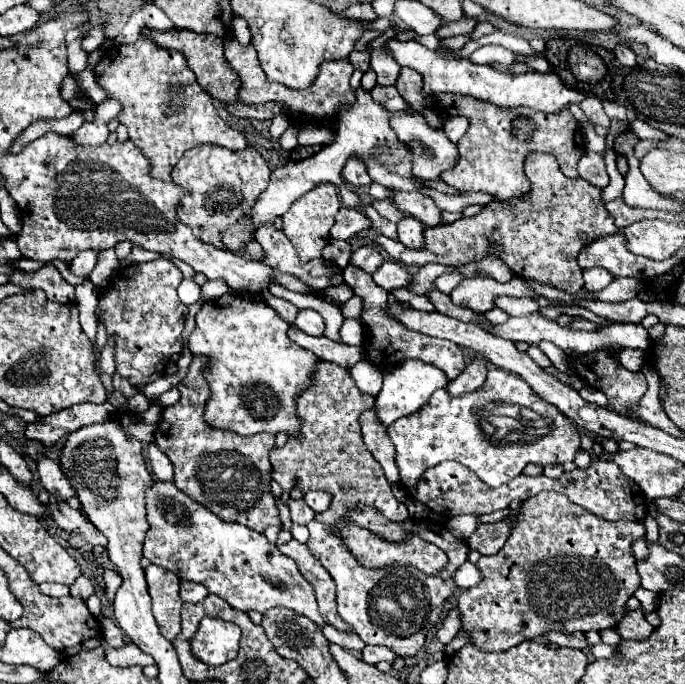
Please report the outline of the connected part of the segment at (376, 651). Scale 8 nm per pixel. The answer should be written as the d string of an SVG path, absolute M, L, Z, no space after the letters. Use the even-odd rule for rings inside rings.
M365 646L365 650L363 650L363 660L367 664L377 664L381 660L393 664L395 658L397 658L397 654L391 652L387 646Z

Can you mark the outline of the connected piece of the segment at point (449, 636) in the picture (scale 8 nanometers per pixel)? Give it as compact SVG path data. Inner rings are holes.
M453 608L453 610L447 614L447 618L443 620L441 628L437 630L437 640L439 640L443 646L447 646L447 644L457 636L457 632L459 632L459 612L457 612L457 608Z

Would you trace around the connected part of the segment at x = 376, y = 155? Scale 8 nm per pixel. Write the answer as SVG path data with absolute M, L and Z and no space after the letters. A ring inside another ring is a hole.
M361 88L357 90L357 102L353 104L353 108L345 110L341 116L337 116L337 124L339 124L339 128L337 128L337 138L333 144L325 146L315 156L309 156L303 160L289 160L287 164L283 164L271 172L271 182L269 182L267 190L261 192L259 198L255 200L253 210L247 216L243 216L243 220L239 220L239 224L235 224L235 228L227 228L227 232L223 232L223 244L227 250L237 252L239 248L243 248L243 244L249 244L251 240L255 240L255 232L263 224L273 224L275 218L283 216L299 196L303 196L305 192L309 192L317 184L331 182L335 186L343 186L343 180L339 180L339 174L351 154L357 154L367 164L373 182L377 182L385 188L401 190L401 192L423 192L423 194L431 196L433 202L447 212L461 212L461 208L465 208L465 206L471 206L471 204L483 206L483 204L497 200L485 192L441 194L435 190L421 188L421 184L417 180L413 180L413 174L411 174L411 152L407 150L405 144L401 144L397 140L395 132L389 126L389 112L383 106L379 106L377 102L373 102L371 94Z

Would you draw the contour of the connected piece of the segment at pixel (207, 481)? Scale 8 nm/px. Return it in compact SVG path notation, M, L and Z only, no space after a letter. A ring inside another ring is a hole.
M191 368L189 374L177 384L177 390L181 392L181 398L177 404L163 410L159 426L155 430L155 444L169 456L169 460L175 466L175 486L185 492L195 502L203 504L207 510L215 512L221 520L227 522L241 522L243 526L265 532L271 524L281 524L279 520L279 508L275 504L275 496L271 494L271 464L269 464L269 452L273 448L273 434L259 434L259 436L237 436L233 432L215 432L211 426L207 426L201 418L205 400L209 398L209 386L203 380L199 368Z

